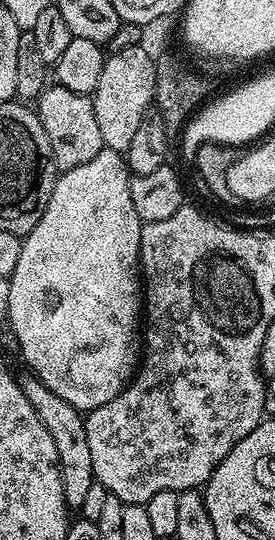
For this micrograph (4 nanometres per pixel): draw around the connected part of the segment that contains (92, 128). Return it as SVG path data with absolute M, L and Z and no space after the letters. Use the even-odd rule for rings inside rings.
M50 84L36 99L36 113L48 136L48 144L52 144L52 156L59 171L65 172L80 168L80 164L88 164L88 160L92 160L92 156L96 156L104 148L91 95L71 92L63 86Z

